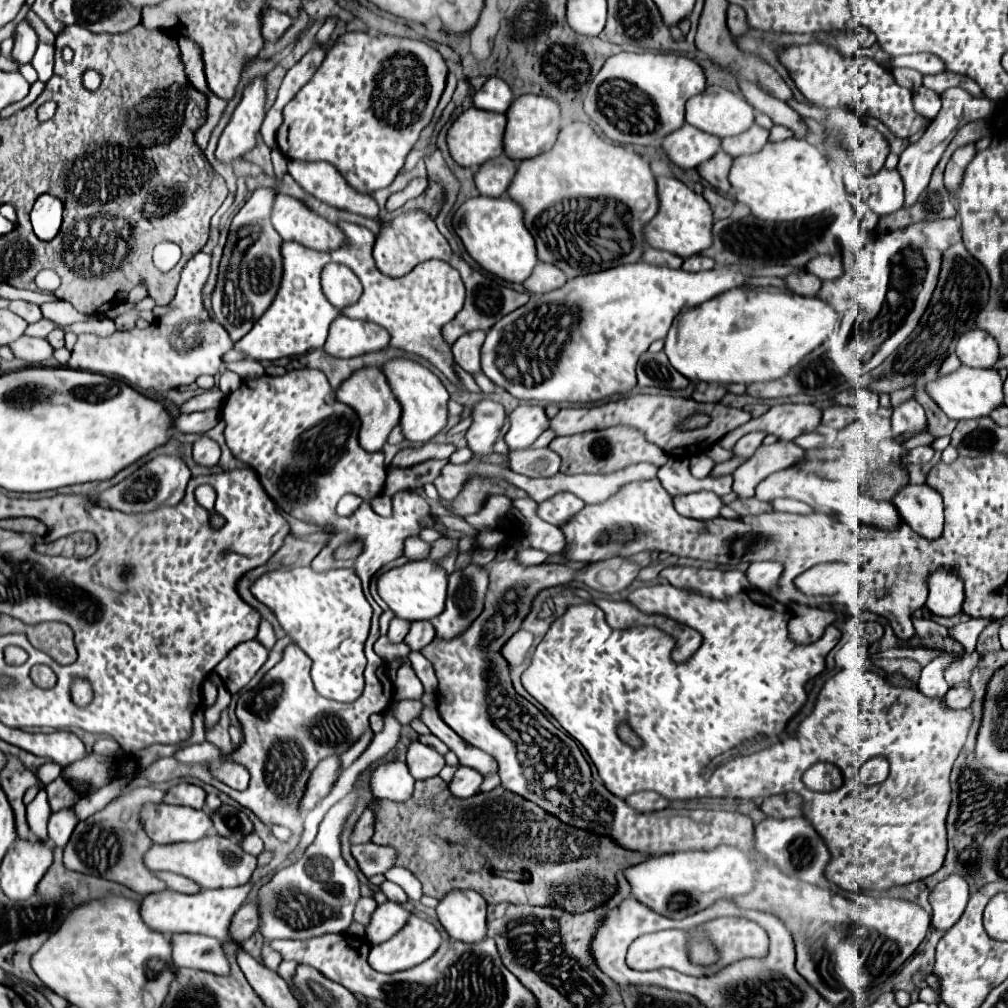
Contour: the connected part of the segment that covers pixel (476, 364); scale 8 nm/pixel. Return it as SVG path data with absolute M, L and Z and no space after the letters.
M473 331L473 333L467 333L467 335L459 337L459 341L453 343L455 361L469 375L481 373L481 361L479 359L481 359L483 341L485 341L485 333L483 331Z

